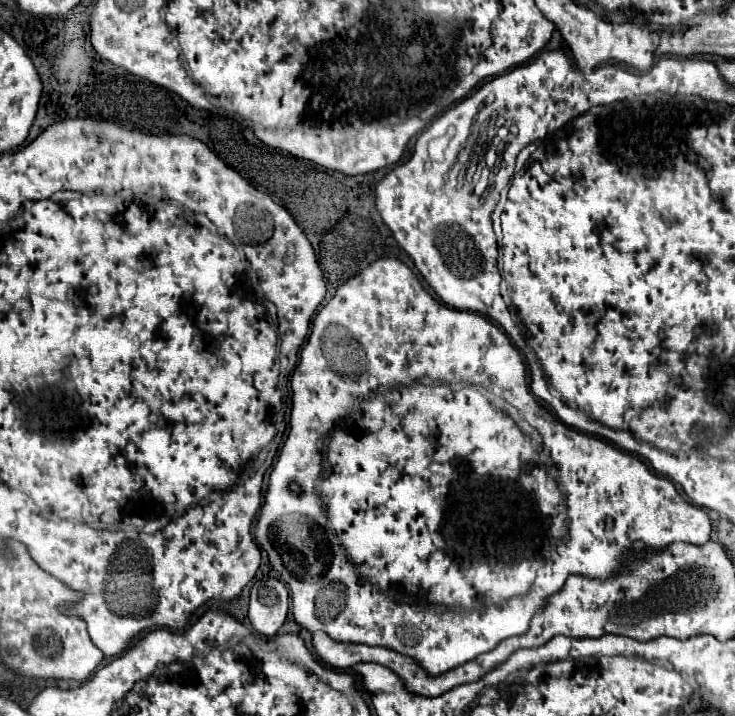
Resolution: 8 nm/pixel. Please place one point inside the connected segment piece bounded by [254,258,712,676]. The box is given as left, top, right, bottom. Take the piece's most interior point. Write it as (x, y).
(501, 447)

